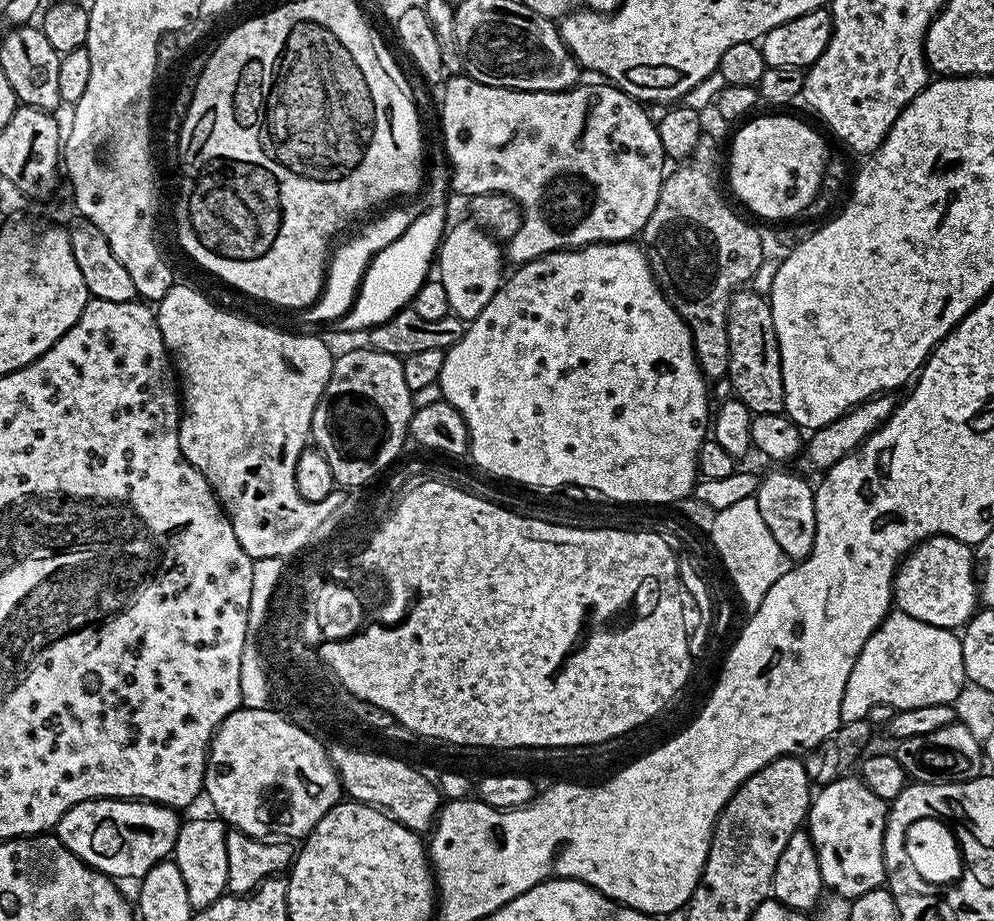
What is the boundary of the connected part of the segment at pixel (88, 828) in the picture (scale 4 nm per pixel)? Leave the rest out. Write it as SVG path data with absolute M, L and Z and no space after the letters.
M87 800L70 810L57 822L54 835L73 852L83 864L117 881L139 881L155 865L169 859L176 851L176 839L182 820L177 809L164 804L151 804L149 800Z

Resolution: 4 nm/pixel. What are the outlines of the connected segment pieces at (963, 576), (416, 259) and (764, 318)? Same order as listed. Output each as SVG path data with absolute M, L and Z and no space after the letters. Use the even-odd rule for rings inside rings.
M932 536L922 540L900 562L896 577L892 579L892 599L901 612L918 618L918 622L930 622L930 626L963 629L964 625L978 610L978 572L974 567L974 552L965 541L949 536Z
M437 148L433 154L431 151L428 184L428 198L431 204L425 207L423 214L419 215L398 239L384 247L371 261L364 273L364 279L361 280L352 307L339 321L342 329L348 332L362 329L365 331L367 328L373 328L389 320L394 313L411 303L414 294L427 279L428 273L426 272L431 262L433 265L448 226L446 208L438 203L445 198L446 194L448 195L448 168L443 149ZM432 201L436 203L432 205Z
M753 290L736 292L728 300L726 334L730 338L730 362L727 383L732 383L735 399L757 416L784 412L784 383L778 334L774 330L774 314L767 295Z

